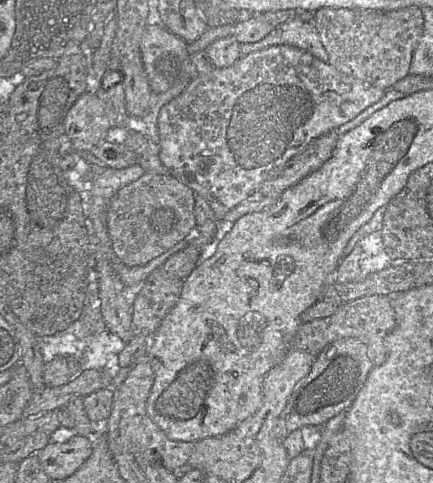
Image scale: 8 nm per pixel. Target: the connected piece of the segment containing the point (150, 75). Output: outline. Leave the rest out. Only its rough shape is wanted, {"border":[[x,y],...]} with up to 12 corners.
{"border":[[161,24],[140,49],[155,94],[198,76],[185,41]]}

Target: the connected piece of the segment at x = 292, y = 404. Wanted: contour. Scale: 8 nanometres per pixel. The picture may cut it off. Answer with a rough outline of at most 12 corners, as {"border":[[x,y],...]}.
{"border":[[356,338],[328,344],[281,414],[287,435],[353,404],[375,364]]}

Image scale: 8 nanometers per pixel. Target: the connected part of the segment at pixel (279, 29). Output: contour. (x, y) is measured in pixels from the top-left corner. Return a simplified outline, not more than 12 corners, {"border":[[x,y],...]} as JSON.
{"border":[[299,17],[277,25],[263,39],[241,44],[242,56],[289,45],[327,62],[312,22]]}

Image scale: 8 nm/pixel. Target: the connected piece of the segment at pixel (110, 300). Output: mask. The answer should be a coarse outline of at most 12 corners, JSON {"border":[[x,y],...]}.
{"border":[[95,258],[106,327],[129,343],[133,304],[143,283],[126,285],[107,260]]}

